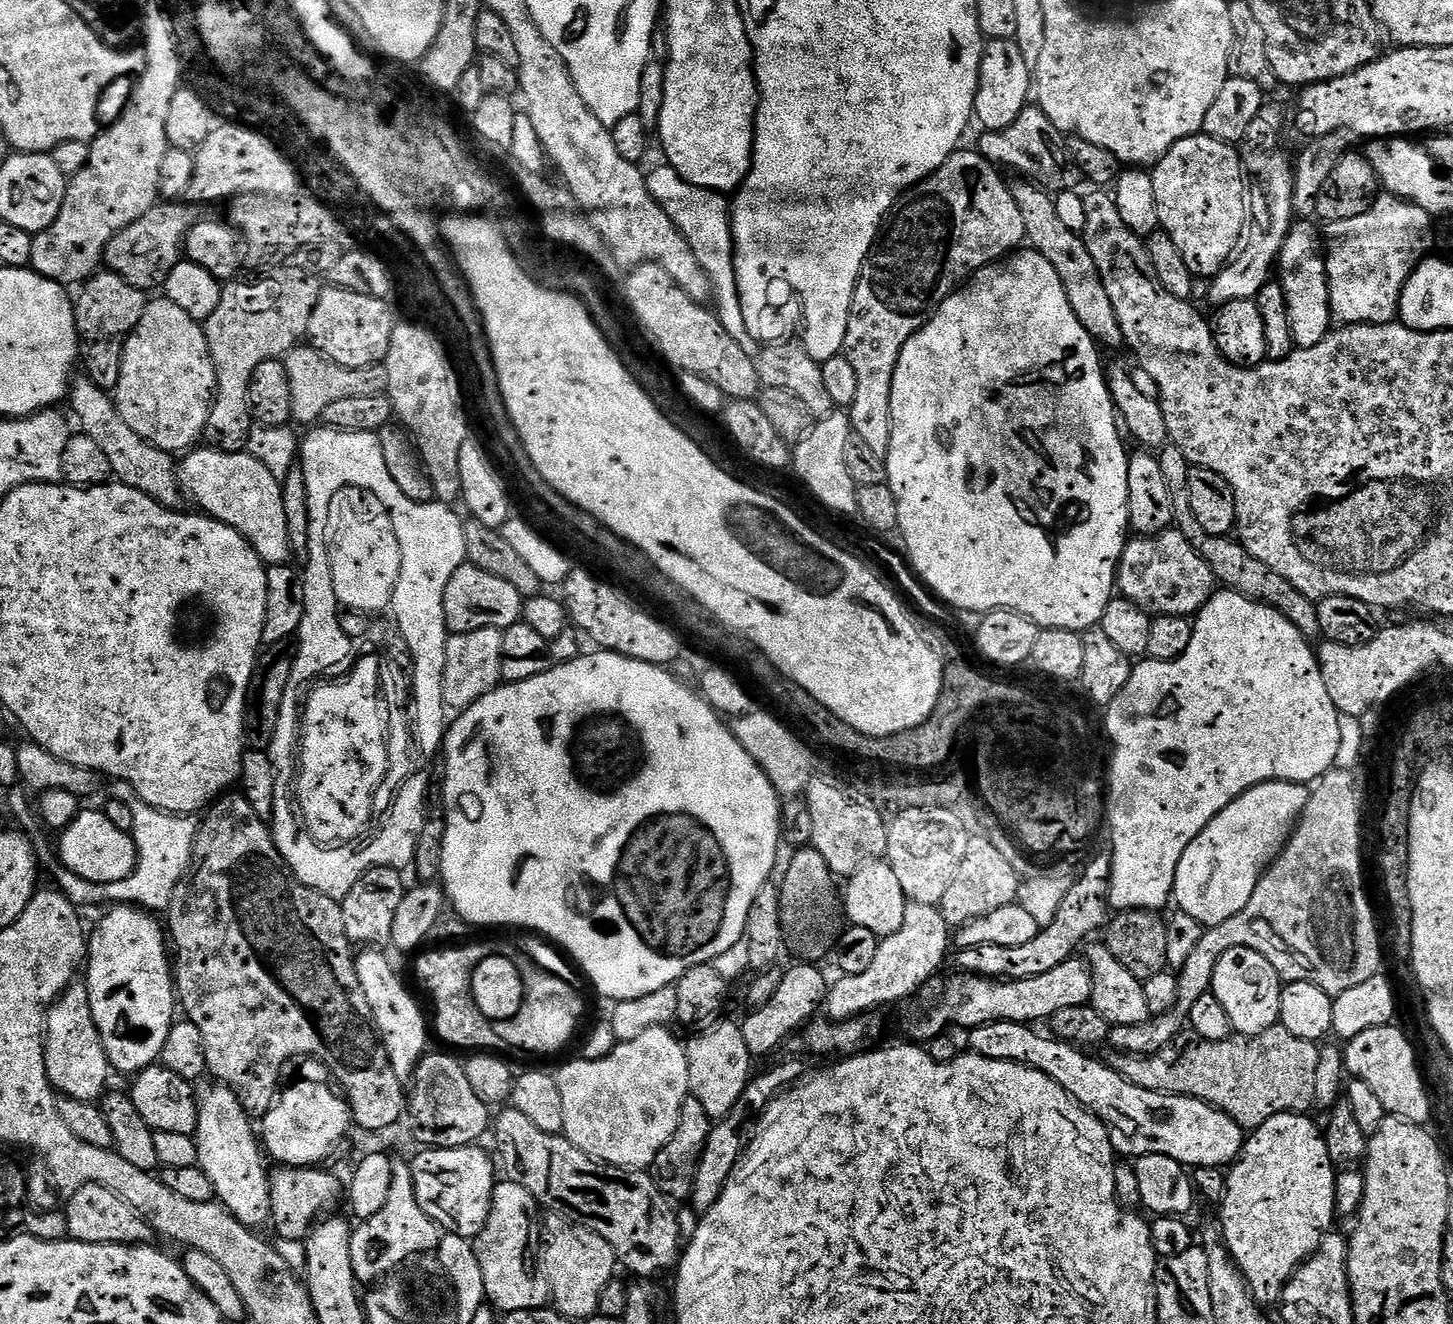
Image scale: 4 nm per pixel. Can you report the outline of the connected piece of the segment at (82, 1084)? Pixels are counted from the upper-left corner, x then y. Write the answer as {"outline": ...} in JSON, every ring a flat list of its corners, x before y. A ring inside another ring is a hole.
{"outline":[[87,983,69,984,68,989,48,1011,48,1023,44,1025,44,1061,48,1083,60,1096,90,1104,99,1101,109,1087,108,1055,90,1010]]}

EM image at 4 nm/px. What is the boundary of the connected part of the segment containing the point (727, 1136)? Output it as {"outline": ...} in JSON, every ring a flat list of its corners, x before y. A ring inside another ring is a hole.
{"outline":[[784,1060,781,1064,768,1069,766,1072,757,1071,752,1079,748,1081,746,1090,742,1090,742,1098,738,1098,738,1102,730,1115,721,1121,717,1121,712,1127,710,1138,707,1140,706,1150,703,1151,703,1156,699,1162,699,1172,695,1178,694,1190,690,1201,690,1206,693,1206,697,1211,696,1213,704,1215,709,1212,713,1208,714,1202,721,1197,721,1192,742,1155,740,1130,743,1124,755,1125,760,1117,763,1116,765,1110,767,1110,771,1100,775,1100,784,1089,790,1088,794,1084,799,1084,801,1080,805,1079,805,1076,806,1071,804,1072,802,1061]]}

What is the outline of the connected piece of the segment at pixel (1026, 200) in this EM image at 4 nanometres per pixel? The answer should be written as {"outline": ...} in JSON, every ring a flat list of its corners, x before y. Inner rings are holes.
{"outline":[[1028,178,1013,179,1008,185,1010,194,1018,205,1024,223,1024,235,1031,251,1042,254,1050,266,1062,278,1062,290,1066,290,1066,302,1070,302,1070,310,1074,310,1074,318,1082,322,1097,345,1110,348,1125,347,1122,326,1118,326,1118,314,1114,314,1114,305,1110,302,1110,294,1106,294,1106,286,1102,282,1102,274,1098,274,1098,265,1090,250,1086,250,1081,233,1070,230,1058,218,1055,208,1055,195,1046,188],[1032,243,1032,244,1031,244]]}

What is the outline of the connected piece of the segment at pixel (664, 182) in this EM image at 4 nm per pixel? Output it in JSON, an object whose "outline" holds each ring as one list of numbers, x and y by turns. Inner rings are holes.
{"outline":[[670,166,663,167,647,173,650,194,660,203,662,210,666,210,676,229,684,235,690,250,694,250,694,258,698,258,702,270,712,284,712,296,714,301,716,300,714,311,726,334,730,334,730,338,734,338,734,342,738,342,738,346,742,346,746,354,755,358,759,356,762,344,757,336,750,334,746,326,746,318,742,318,742,302,736,285,736,262,732,246,732,217,729,201,721,193,711,192,686,182,680,177,678,170]]}

